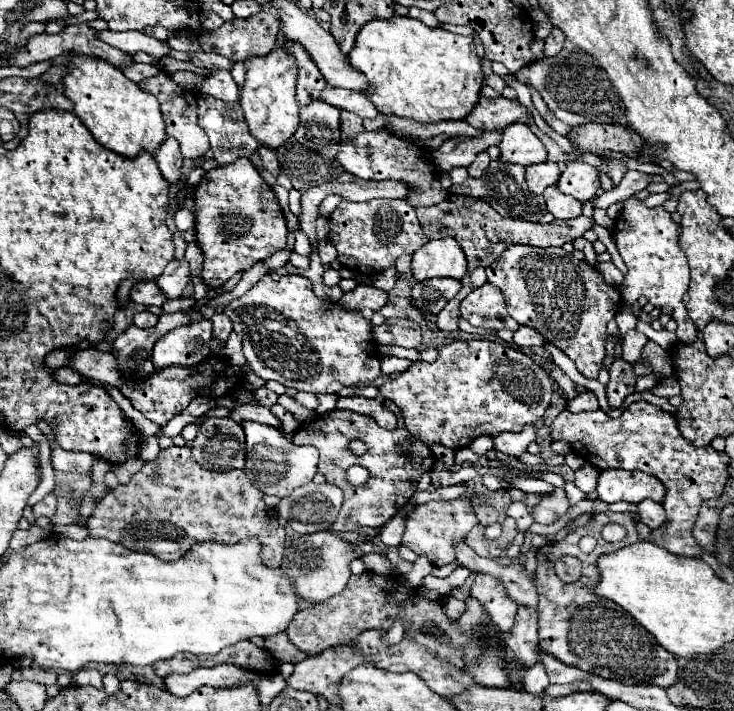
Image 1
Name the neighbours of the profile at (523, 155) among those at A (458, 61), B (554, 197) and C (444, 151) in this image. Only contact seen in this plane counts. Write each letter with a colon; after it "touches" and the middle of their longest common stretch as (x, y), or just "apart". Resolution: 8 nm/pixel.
A: apart
B: apart
C: touches (501, 138)

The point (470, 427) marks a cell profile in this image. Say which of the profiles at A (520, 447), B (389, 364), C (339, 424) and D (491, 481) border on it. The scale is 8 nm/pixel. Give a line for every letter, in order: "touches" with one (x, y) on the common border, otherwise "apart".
A: touches (512, 431)
B: touches (400, 372)
C: touches (367, 416)
D: apart

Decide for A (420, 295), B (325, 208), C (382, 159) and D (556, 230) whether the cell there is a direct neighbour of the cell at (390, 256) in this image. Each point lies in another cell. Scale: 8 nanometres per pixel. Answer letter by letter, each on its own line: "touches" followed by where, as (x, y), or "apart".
A: apart
B: touches (335, 208)
C: touches (408, 203)
D: touches (420, 225)

